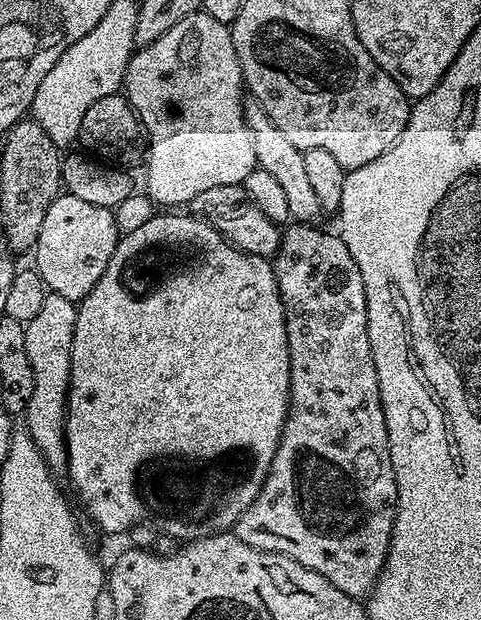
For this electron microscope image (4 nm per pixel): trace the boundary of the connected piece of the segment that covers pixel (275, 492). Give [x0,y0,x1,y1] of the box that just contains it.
[233,223,397,599]

